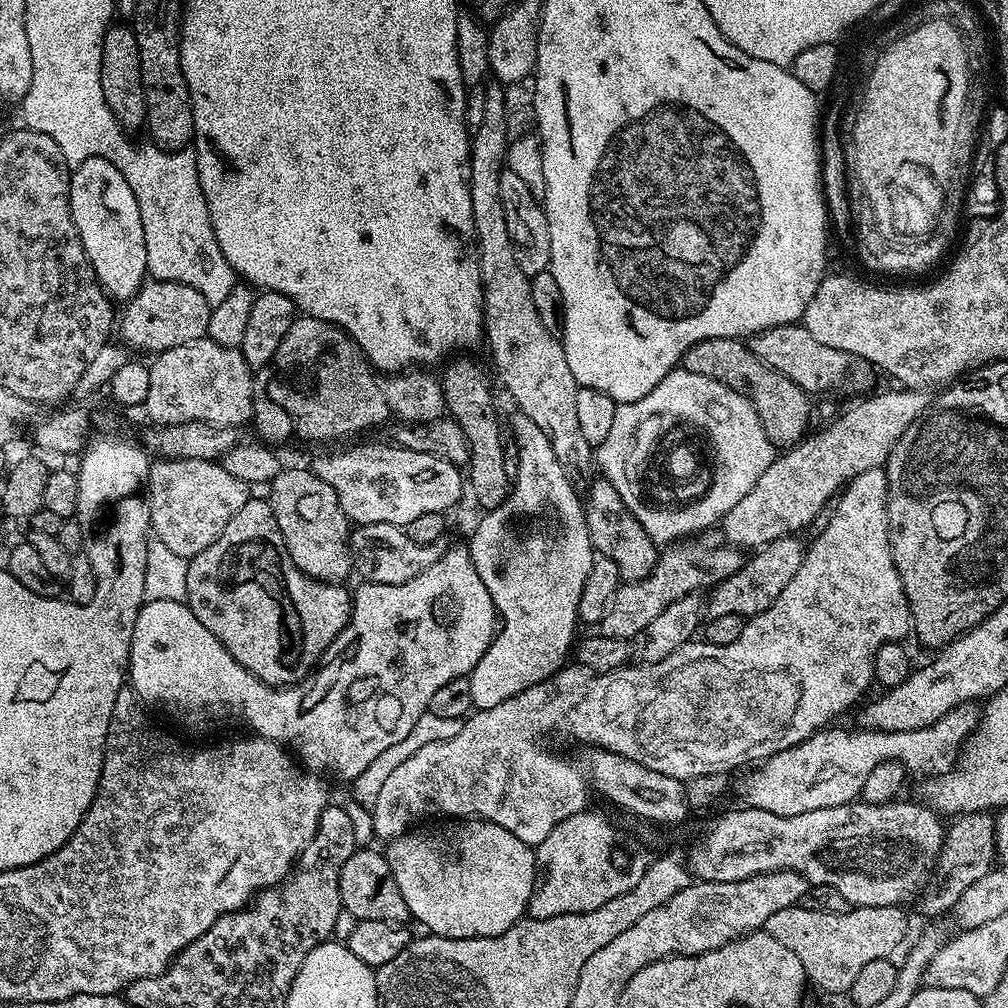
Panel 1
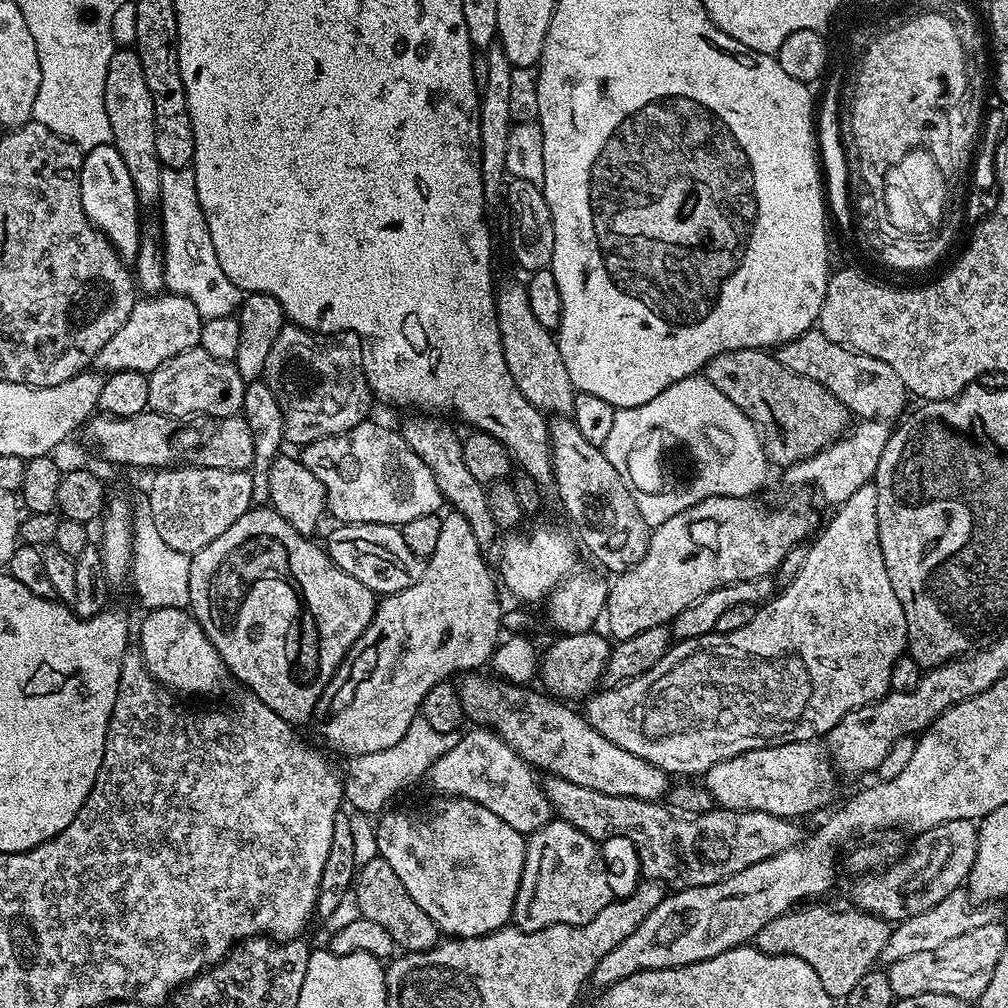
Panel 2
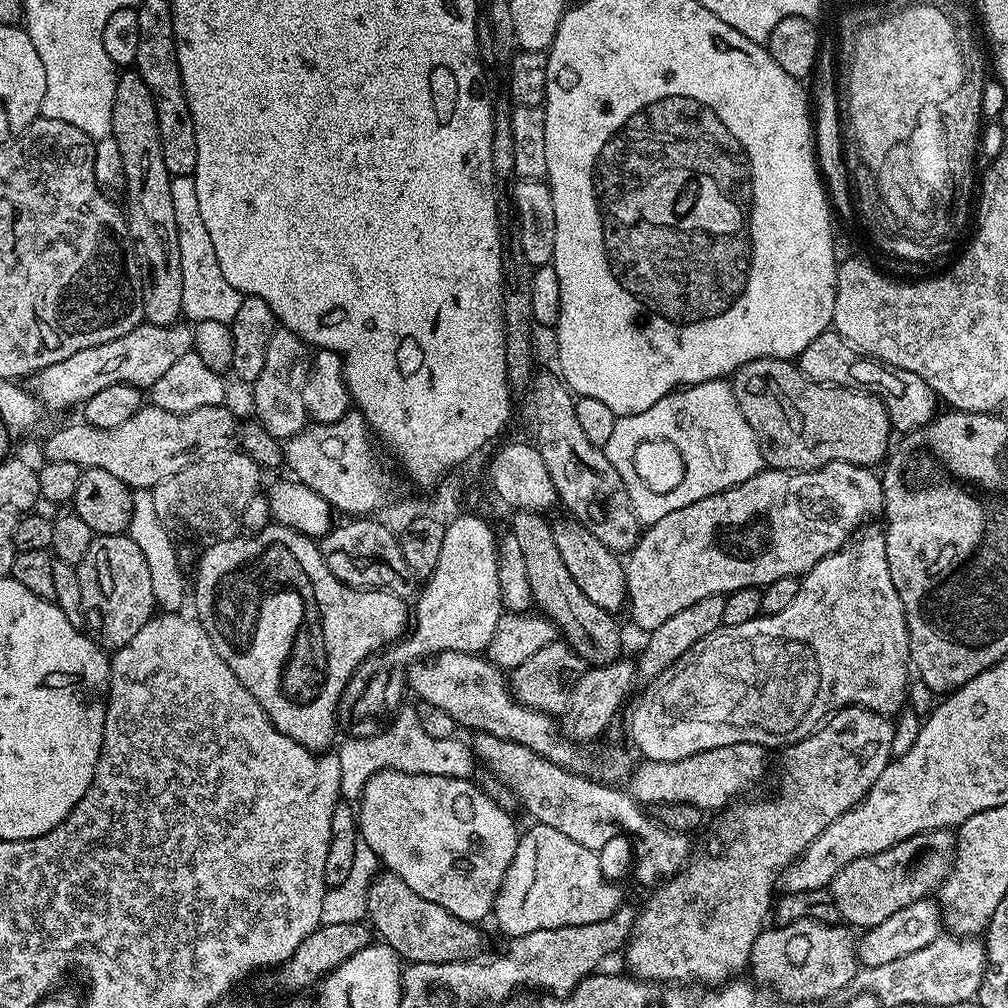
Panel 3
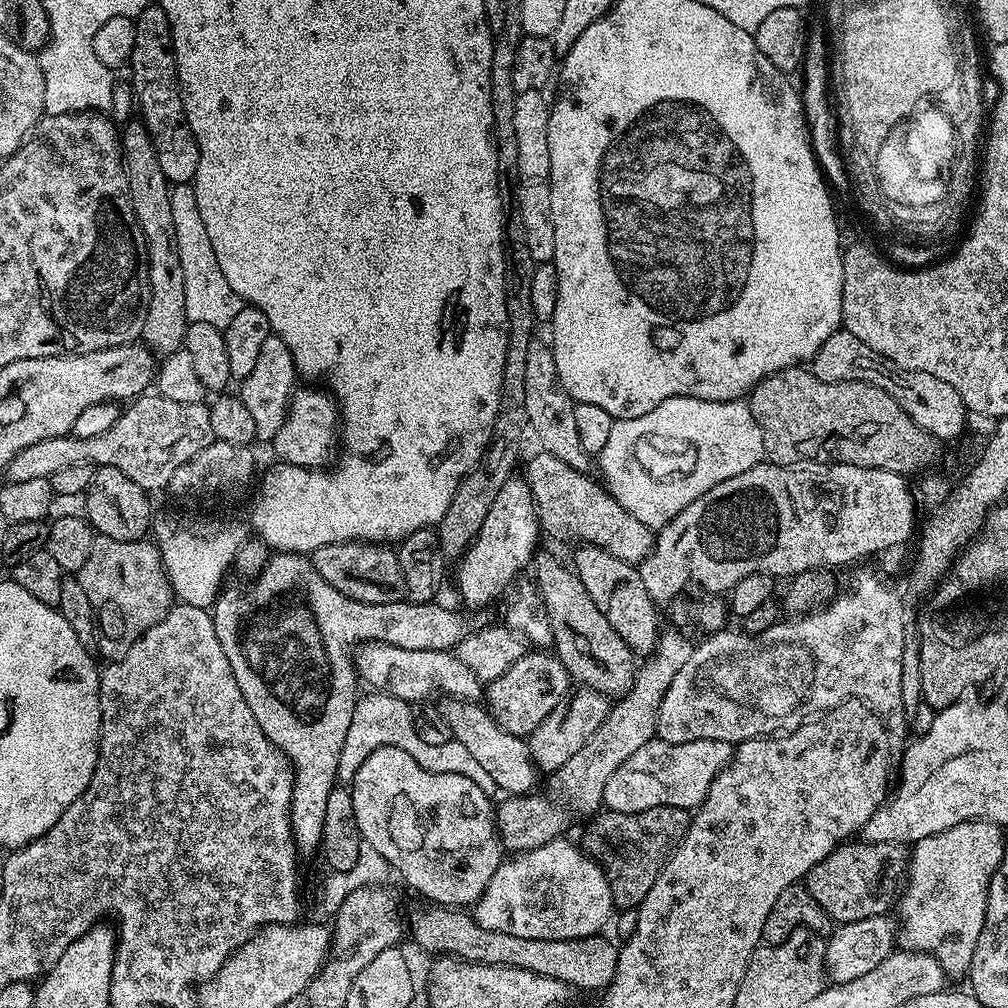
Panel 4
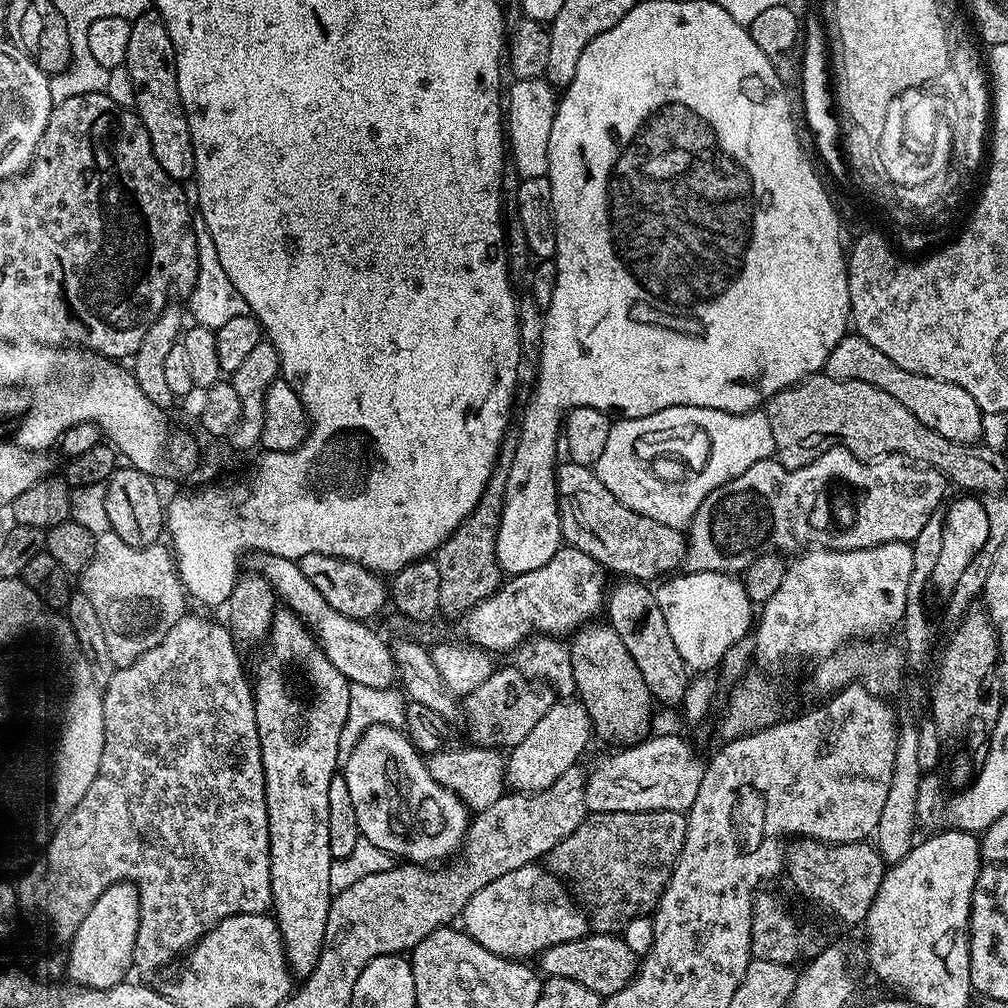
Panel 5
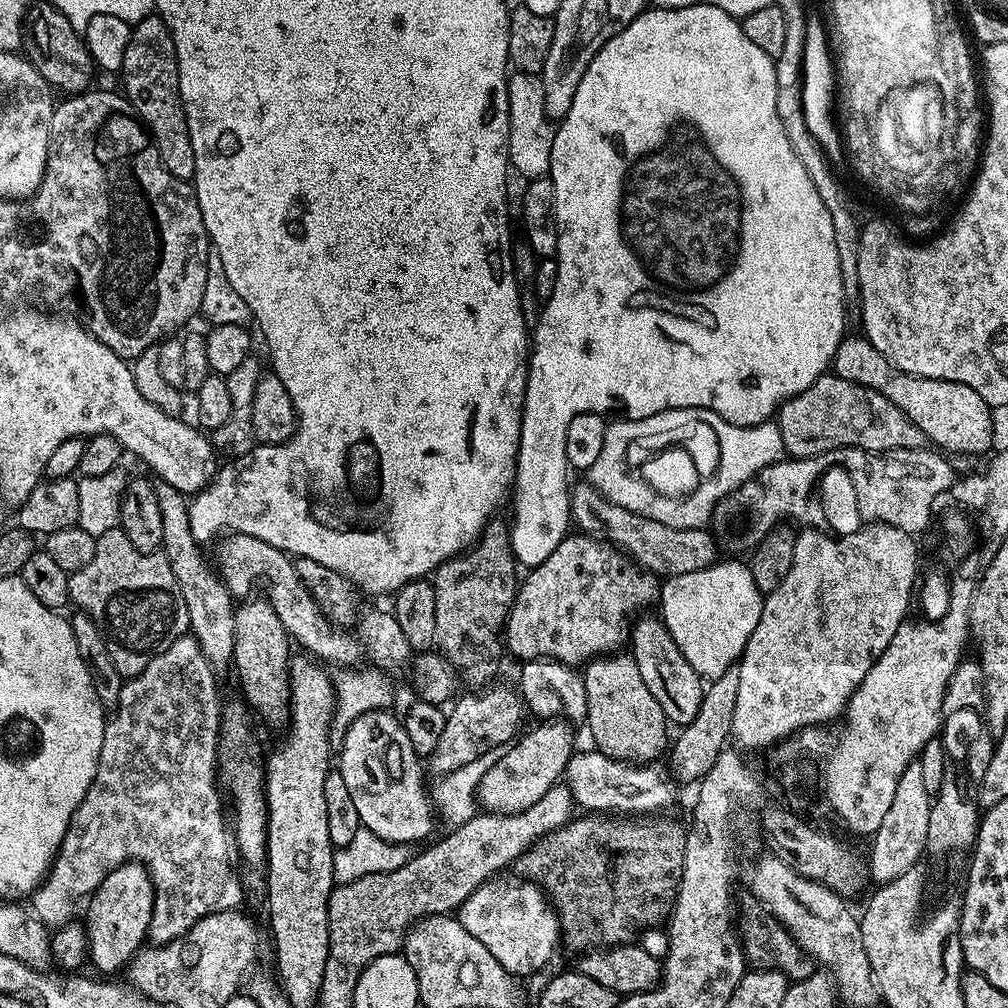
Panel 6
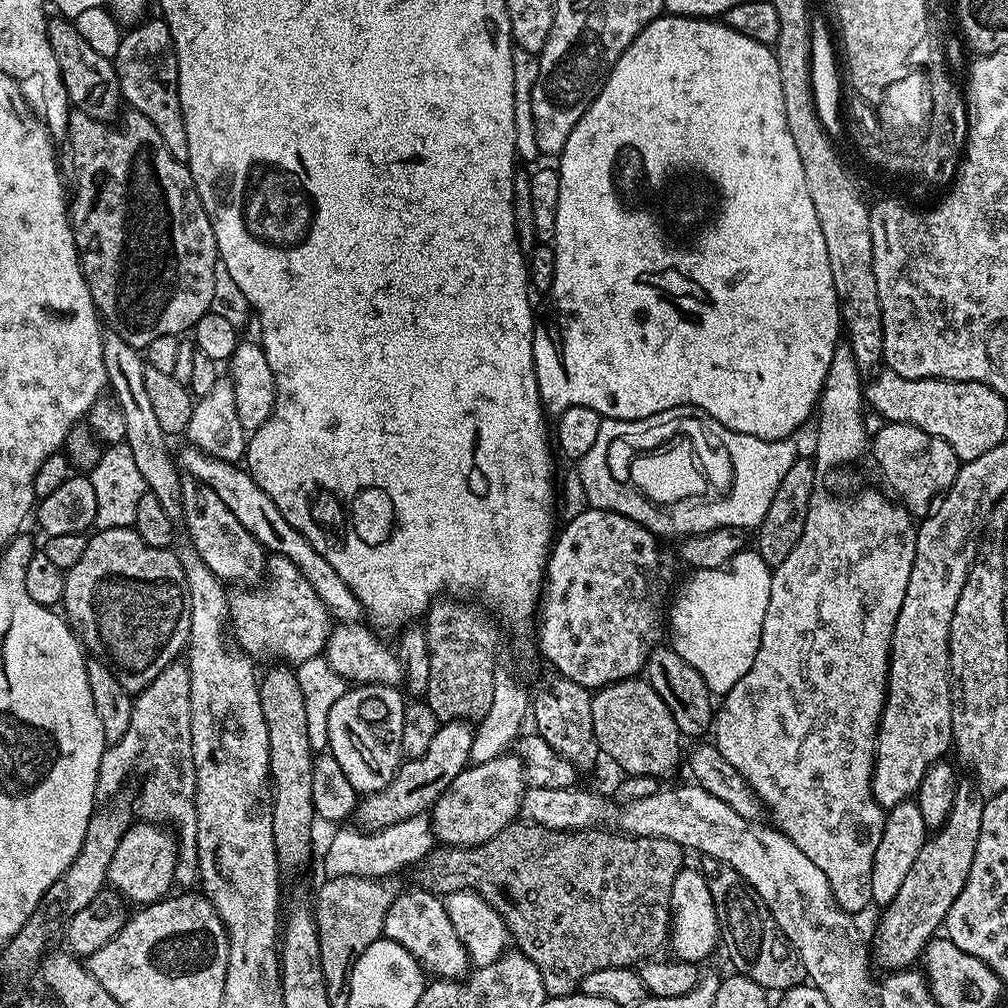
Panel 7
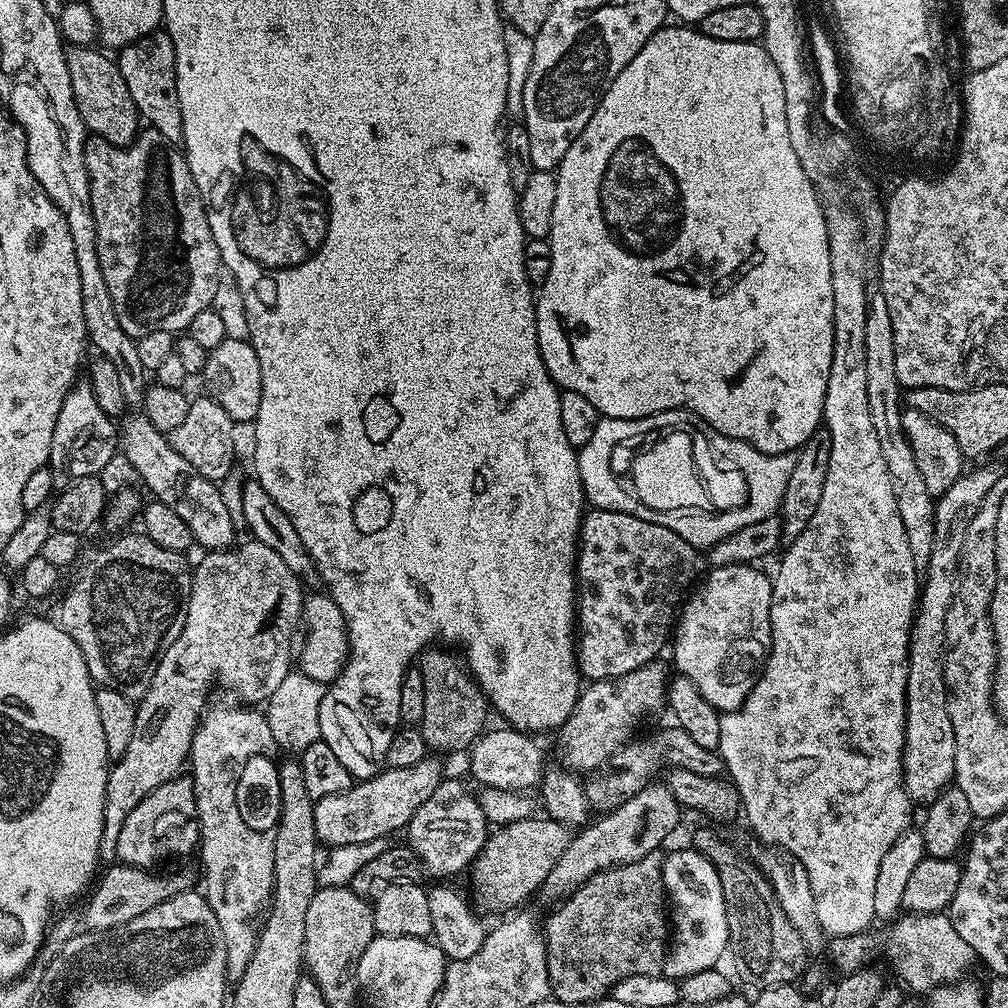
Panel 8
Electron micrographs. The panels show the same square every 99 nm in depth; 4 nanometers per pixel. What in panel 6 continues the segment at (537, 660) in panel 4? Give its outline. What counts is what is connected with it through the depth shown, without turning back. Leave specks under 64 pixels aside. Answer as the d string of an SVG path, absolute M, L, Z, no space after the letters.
M495 688L481 691L479 694L464 694L468 696L462 697L452 709L447 709L442 734L439 735L437 745L430 753L432 768L436 771L437 777L449 776L462 766L480 760L489 748L503 745L509 738L517 735L516 723L520 720L520 712L522 713L517 693Z

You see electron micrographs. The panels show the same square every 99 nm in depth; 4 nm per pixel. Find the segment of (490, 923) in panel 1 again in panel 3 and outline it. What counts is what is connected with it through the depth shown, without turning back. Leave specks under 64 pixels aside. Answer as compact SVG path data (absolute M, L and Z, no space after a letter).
M385 768L369 775L358 801L358 836L374 850L379 863L393 872L414 894L438 902L454 918L476 924L493 915L496 895L514 858L518 831L512 816L496 800L491 800L471 779L431 776L416 771Z

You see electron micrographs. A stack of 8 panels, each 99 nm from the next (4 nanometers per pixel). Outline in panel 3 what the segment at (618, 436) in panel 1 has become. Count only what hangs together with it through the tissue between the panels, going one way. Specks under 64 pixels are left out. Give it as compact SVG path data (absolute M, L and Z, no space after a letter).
M727 379L711 380L701 384L690 384L677 388L675 392L666 394L650 406L650 422L658 422L658 412L706 412L710 420L704 420L698 426L708 426L708 458L704 462L688 462L688 476L684 476L684 484L672 492L672 496L646 496L642 494L642 504L632 504L633 512L641 525L647 526L666 518L666 514L674 514L674 510L682 510L682 506L690 506L690 502L698 502L707 496L724 492L728 488L746 482L746 478L754 478L765 467L764 459L758 446L758 438L754 430L750 430L750 422L742 418L742 410L738 410L738 402L732 393L732 385Z

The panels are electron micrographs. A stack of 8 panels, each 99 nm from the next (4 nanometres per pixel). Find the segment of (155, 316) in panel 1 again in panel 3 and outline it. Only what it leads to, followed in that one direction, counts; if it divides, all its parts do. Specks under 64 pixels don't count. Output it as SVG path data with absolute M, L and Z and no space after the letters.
M145 322L130 330L130 334L122 334L122 338L90 346L78 354L70 354L70 358L62 358L62 362L54 362L54 366L38 370L33 376L27 377L26 384L31 395L35 396L45 409L53 408L54 411L60 412L63 408L74 407L75 404L76 407L83 405L85 400L98 394L98 390L105 386L114 386L114 382L126 382L141 390L148 390L178 358L190 351L192 328L187 323L158 326Z

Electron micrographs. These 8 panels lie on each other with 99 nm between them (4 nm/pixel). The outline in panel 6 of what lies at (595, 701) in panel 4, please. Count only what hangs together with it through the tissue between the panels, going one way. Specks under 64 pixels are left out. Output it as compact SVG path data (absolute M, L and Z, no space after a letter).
M540 722L537 725L533 732L526 733L524 737L521 735L512 742L517 744L509 743L501 751L499 758L491 761L481 771L476 796L479 807L485 813L498 812L501 816L509 816L521 812L534 806L534 802L538 802L538 798L542 798L546 790L557 787L562 765L572 756L574 745L567 730L563 728L563 723Z

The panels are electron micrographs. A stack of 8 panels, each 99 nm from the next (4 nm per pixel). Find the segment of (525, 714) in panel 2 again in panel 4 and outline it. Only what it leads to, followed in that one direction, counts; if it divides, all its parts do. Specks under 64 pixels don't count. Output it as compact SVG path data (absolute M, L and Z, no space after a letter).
M369 640L355 649L354 663L356 675L363 683L365 680L370 687L380 692L389 692L396 700L428 702L445 696L453 700L476 702L482 696L482 681L452 650L406 650L381 640Z

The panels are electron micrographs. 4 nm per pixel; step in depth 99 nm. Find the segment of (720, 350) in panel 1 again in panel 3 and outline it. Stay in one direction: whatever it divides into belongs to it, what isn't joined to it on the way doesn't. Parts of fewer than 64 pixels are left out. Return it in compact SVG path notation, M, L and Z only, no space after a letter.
M774 358L746 362L738 371L732 373L730 383L734 398L738 402L738 410L742 410L742 418L750 422L750 430L754 430L760 453L769 468L813 472L816 468L824 468L827 464L838 462L876 466L890 451L894 429L888 421L888 412L879 396L867 390L857 390L852 386L819 384L803 376L792 360Z

